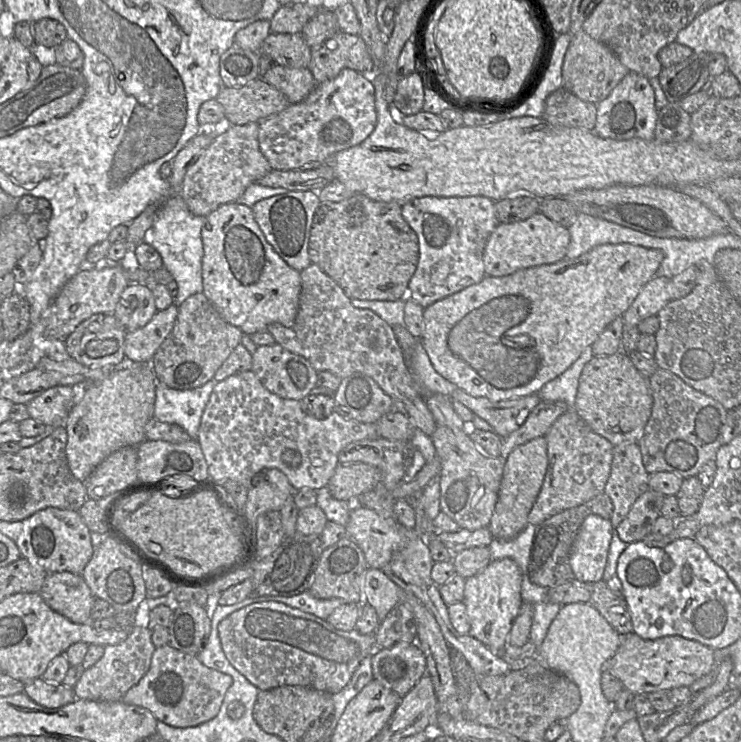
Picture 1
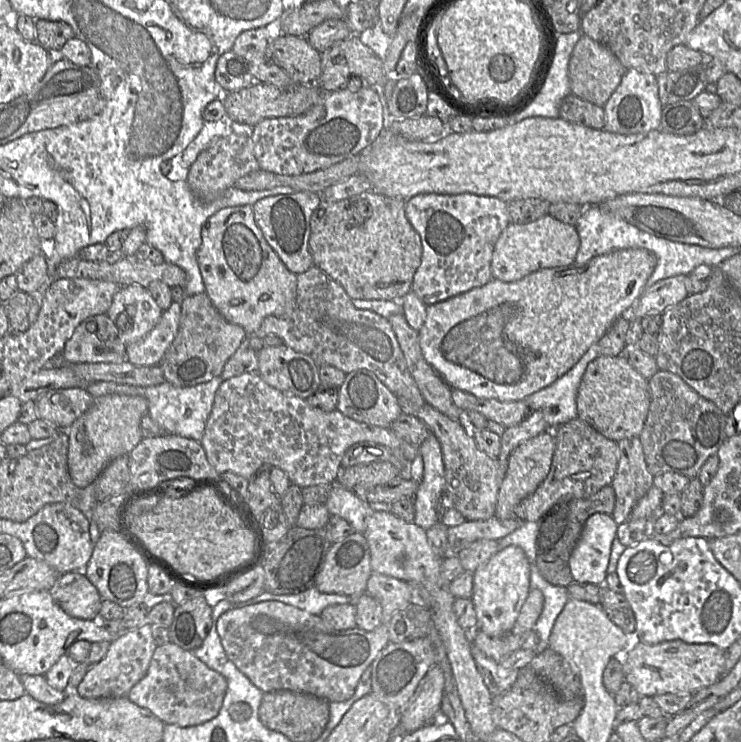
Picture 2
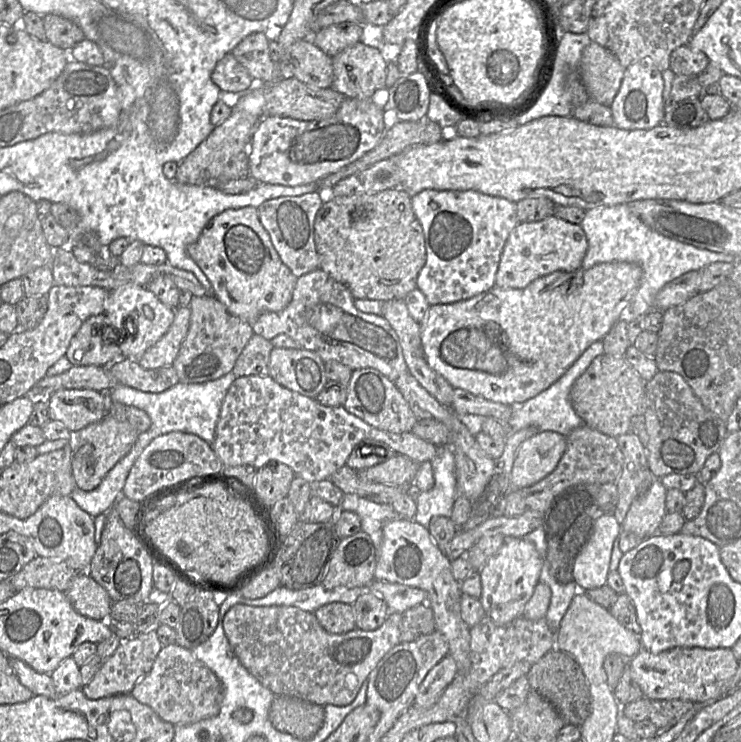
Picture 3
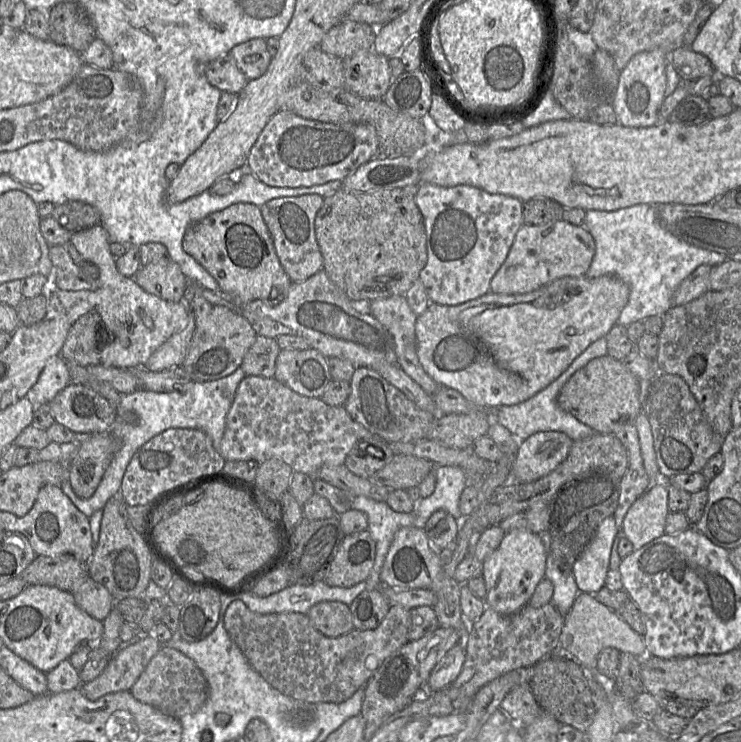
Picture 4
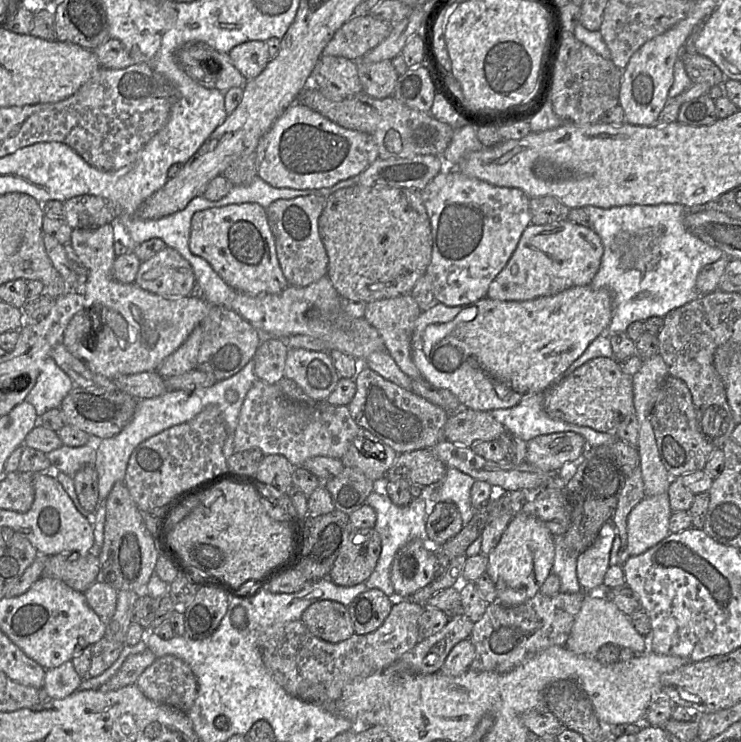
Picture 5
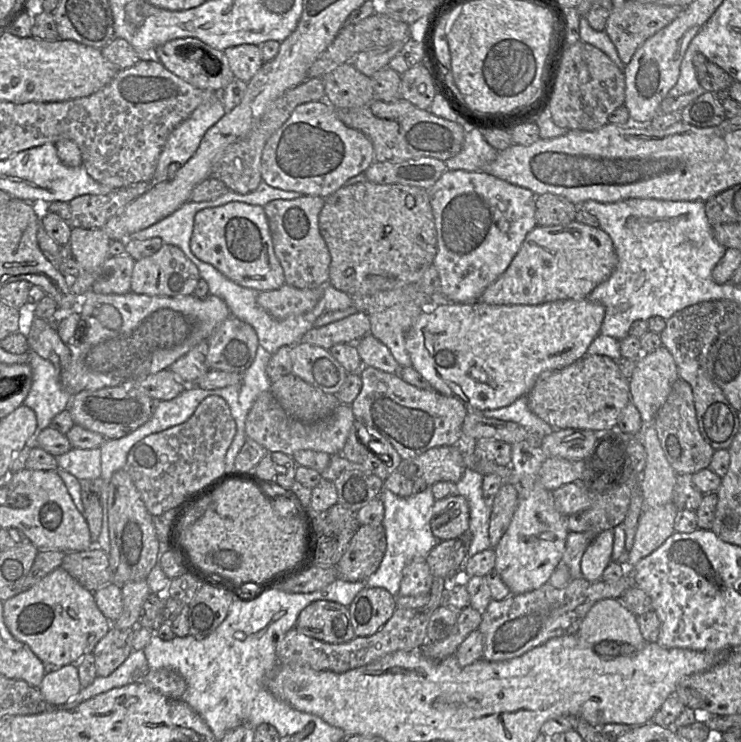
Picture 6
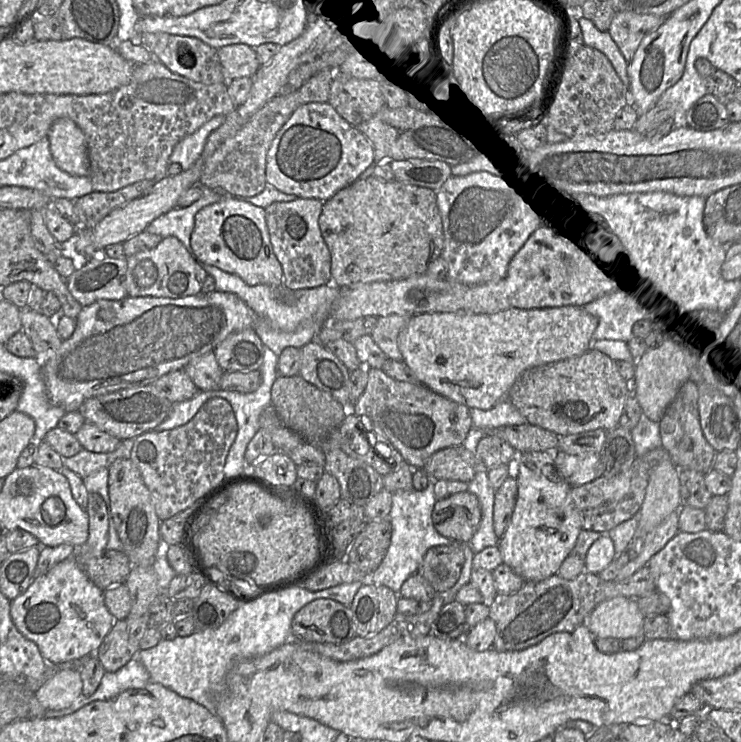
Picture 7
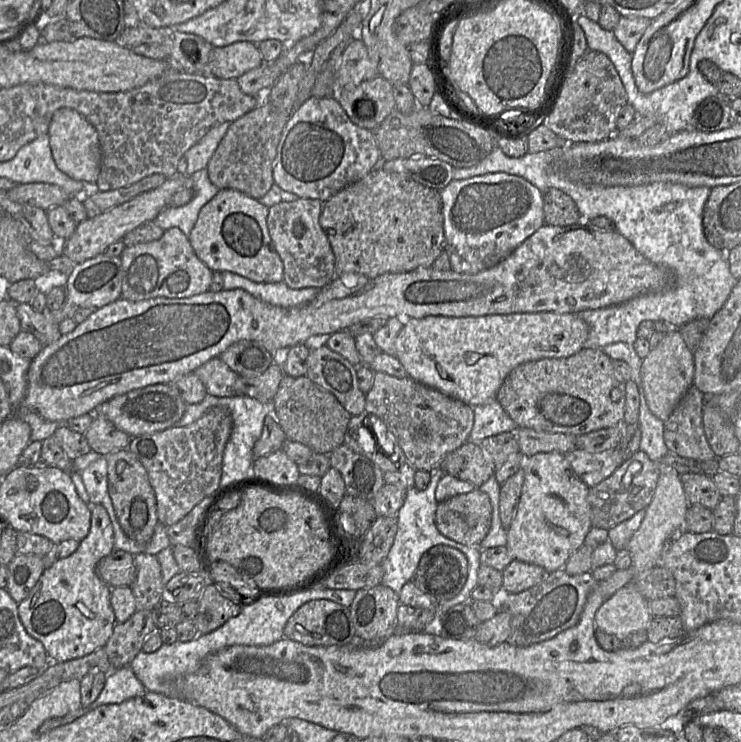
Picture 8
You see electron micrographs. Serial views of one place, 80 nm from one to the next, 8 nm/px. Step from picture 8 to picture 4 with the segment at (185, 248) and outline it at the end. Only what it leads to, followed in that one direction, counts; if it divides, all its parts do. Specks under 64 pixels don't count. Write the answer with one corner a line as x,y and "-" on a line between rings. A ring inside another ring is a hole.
169,256
140,267
135,282
146,292
170,302
182,301
188,279

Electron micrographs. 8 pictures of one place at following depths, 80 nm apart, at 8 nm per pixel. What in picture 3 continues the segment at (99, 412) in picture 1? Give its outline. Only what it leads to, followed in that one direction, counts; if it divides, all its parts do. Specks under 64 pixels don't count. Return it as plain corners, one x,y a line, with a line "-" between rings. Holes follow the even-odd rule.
108,413
102,420
72,432
68,443
71,447
71,468
76,485
83,491
94,490
115,464
130,451
138,434
128,421
120,421

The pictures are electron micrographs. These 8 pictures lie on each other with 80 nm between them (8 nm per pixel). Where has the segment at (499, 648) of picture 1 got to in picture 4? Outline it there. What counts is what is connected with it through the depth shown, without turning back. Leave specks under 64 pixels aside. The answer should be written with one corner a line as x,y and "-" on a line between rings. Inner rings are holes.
519,528
507,532
500,545
482,563
487,595
487,607
504,615
523,608
537,585
545,577
547,551
539,534

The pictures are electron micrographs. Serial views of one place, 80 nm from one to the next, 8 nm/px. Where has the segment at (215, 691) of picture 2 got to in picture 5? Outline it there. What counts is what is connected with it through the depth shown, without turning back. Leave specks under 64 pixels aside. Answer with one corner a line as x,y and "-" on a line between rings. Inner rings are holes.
173,655
156,658
135,683
148,699
183,712
191,709
198,693
191,668

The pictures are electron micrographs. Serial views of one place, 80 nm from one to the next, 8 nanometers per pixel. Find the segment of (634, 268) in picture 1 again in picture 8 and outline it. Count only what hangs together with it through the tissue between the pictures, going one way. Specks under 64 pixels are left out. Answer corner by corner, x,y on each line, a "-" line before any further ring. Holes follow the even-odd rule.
551,311
461,317
428,315
404,320
395,341
395,356
408,376
472,407
495,400
504,379
518,365
543,358
571,356
586,346
589,334
587,323
576,313

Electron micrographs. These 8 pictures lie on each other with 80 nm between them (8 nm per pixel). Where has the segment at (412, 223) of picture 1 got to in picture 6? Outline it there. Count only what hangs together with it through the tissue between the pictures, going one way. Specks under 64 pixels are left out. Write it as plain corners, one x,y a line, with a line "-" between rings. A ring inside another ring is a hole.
446,170
428,190
436,234
437,253
433,266
440,278
440,292
450,303
469,303
479,300
483,291
508,268
519,251
526,235
537,226
536,195
484,171

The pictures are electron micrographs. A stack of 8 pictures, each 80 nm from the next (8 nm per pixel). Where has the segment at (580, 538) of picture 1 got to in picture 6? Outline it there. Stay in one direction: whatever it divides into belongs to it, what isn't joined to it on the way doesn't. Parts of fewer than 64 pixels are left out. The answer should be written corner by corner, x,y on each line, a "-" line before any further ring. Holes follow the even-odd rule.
613,529
600,532
585,550
581,559
583,578
594,582
602,579
602,574
612,561

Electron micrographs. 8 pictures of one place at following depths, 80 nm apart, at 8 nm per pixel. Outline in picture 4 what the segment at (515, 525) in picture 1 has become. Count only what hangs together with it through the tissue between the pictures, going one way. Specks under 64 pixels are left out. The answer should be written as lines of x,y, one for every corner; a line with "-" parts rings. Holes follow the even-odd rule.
559,431
538,432
521,440
508,482
525,484
545,477
566,459
573,442

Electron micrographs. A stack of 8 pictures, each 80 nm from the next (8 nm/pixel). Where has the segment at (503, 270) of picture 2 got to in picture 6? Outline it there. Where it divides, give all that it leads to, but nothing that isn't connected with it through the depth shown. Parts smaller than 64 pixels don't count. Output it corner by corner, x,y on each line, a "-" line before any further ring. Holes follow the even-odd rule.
576,221
567,225
536,226
525,237
506,271
481,294
479,301
490,305
538,305
567,299
584,299
606,281
618,263
611,237
601,228

